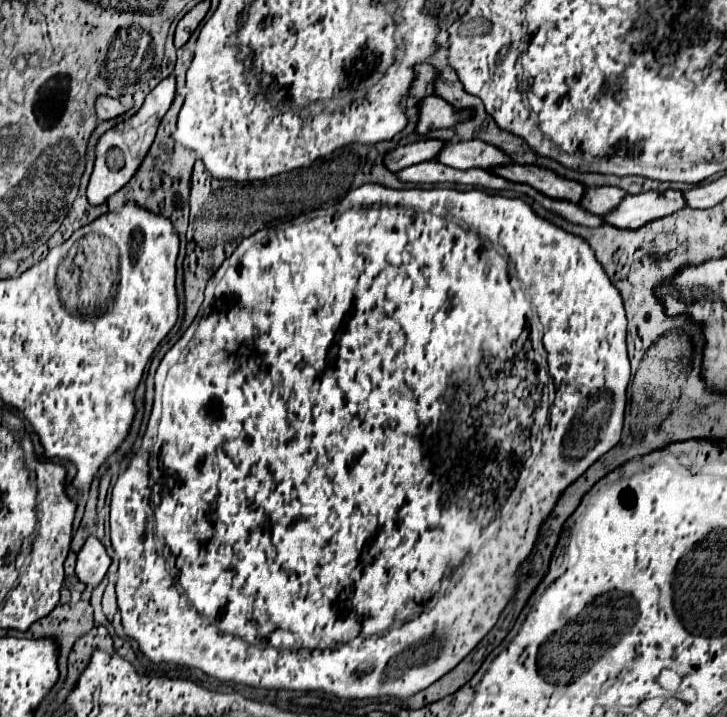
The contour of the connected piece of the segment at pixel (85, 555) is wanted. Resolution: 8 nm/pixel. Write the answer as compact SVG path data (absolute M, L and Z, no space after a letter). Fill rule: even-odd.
M92 535L86 539L84 547L78 553L76 559L76 575L78 579L88 585L88 587L98 587L102 577L106 575L108 567L110 567L110 557L104 549L104 545Z

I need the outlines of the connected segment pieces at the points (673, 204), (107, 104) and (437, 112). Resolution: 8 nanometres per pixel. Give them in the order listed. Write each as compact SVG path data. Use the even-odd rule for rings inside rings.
M646 191L640 195L626 195L624 201L612 213L604 215L604 221L608 225L616 225L620 229L640 229L640 225L646 225L654 219L666 217L678 209L684 207L684 199L680 191Z
M124 95L120 99L108 99L108 97L100 97L96 103L96 111L98 111L98 119L100 121L108 121L108 119L116 119L120 115L124 115L130 107L132 107L132 97Z
M430 95L424 97L418 103L418 123L416 123L416 133L426 135L432 129L442 129L442 127L454 127L456 123L464 121L468 117L466 111L456 111L450 107L444 99Z

